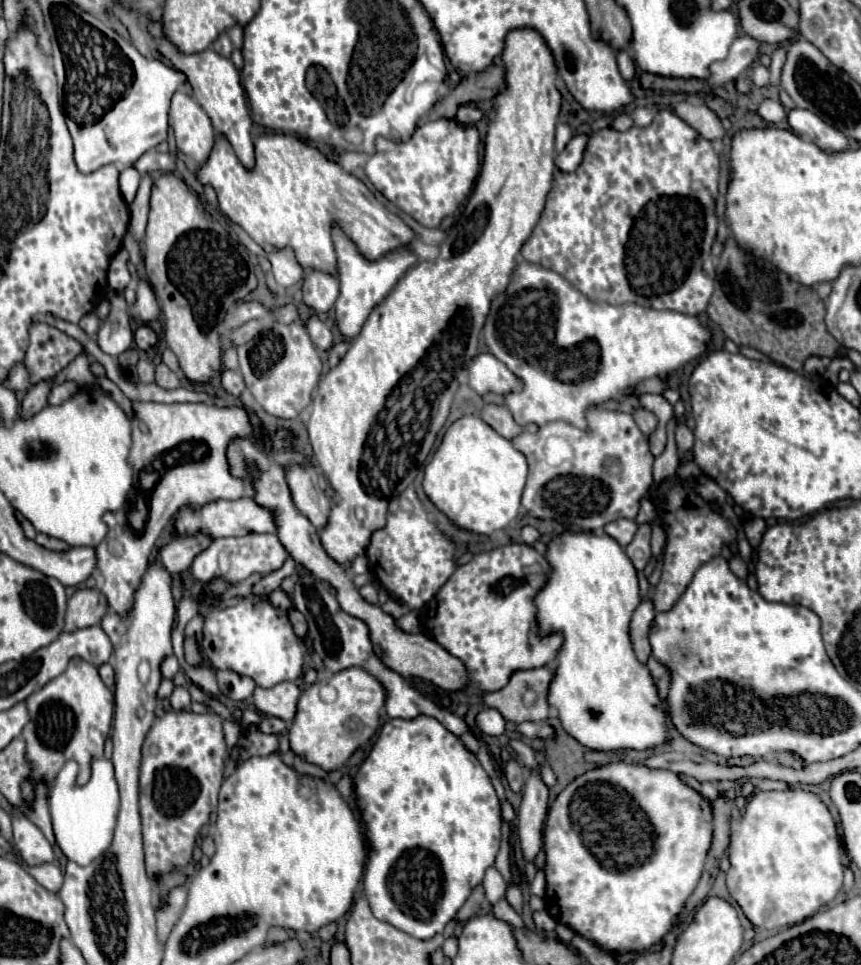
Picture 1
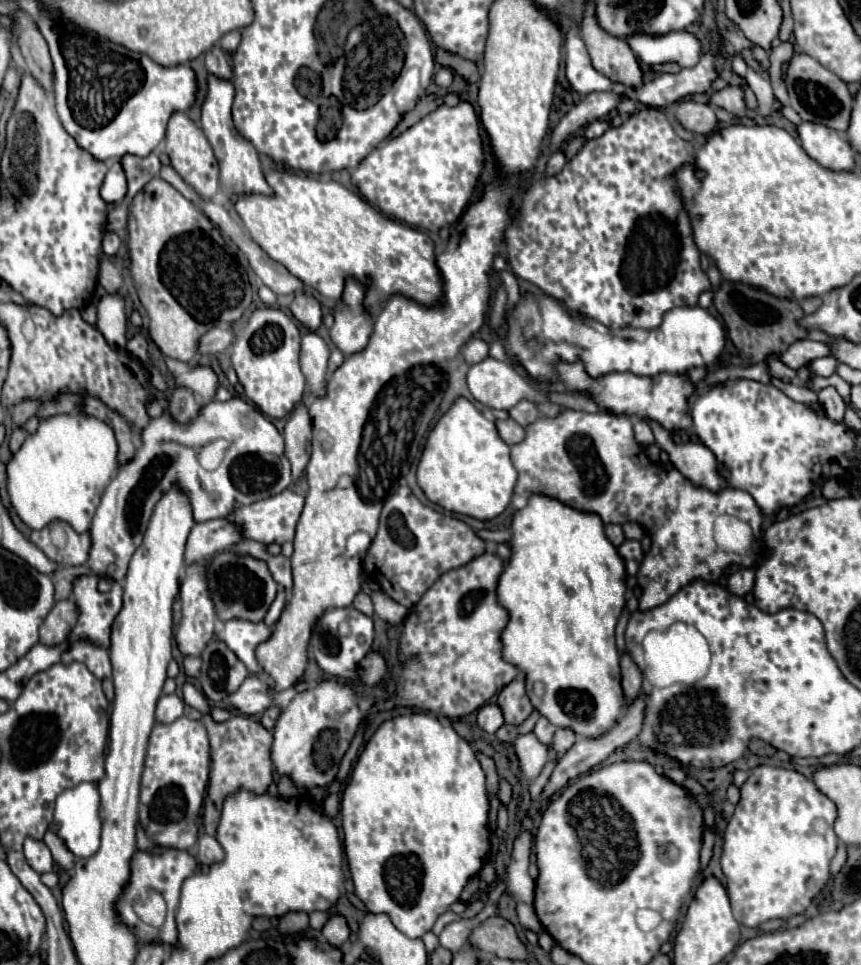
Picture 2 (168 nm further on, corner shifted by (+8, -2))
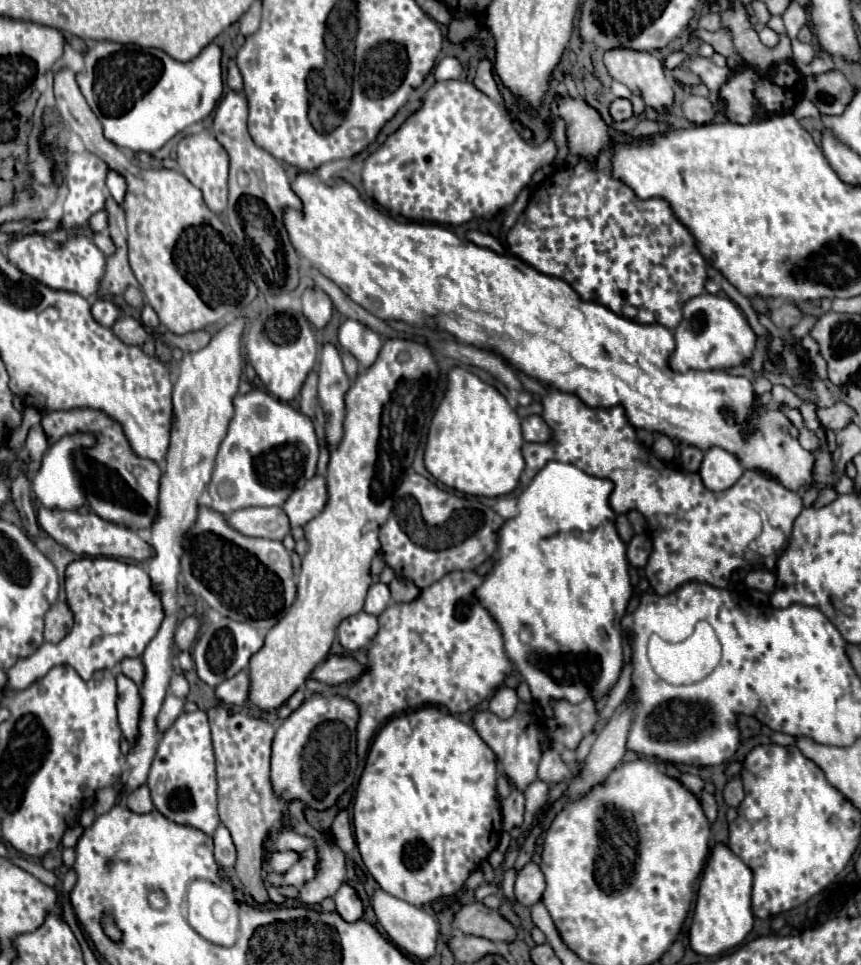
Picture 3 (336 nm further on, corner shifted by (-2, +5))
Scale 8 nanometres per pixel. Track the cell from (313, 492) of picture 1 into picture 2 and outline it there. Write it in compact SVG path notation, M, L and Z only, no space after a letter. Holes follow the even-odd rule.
M300 402L286 426L284 426L284 442L286 442L286 456L292 464L294 478L300 476L310 460L310 440L312 440L312 420L308 414L308 406Z

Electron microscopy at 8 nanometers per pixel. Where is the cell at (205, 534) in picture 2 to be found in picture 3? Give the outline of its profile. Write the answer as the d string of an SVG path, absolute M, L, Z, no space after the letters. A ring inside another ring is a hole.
M250 507L234 511L226 517L226 521L232 529L248 537L266 537L282 541L284 535L290 533L286 515L282 515L280 507Z

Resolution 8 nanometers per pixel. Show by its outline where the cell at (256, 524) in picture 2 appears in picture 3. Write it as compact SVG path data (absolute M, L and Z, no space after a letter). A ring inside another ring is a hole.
M312 477L302 489L292 491L292 495L284 501L282 511L290 519L290 527L302 527L310 519L314 519L326 503L326 481L324 477Z

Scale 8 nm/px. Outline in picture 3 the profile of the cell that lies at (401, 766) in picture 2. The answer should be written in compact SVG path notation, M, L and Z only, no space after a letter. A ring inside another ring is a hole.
M422 707L416 709L414 713L406 713L400 717L390 719L380 733L376 735L368 759L366 759L366 767L364 773L358 781L356 787L356 797L354 797L354 831L356 831L356 841L358 841L358 849L362 855L362 861L368 869L368 873L374 877L374 881L390 895L404 899L416 907L424 907L430 905L442 897L450 897L456 891L460 891L468 879L468 875L472 873L472 869L476 865L480 865L480 861L494 849L496 845L496 837L494 837L494 819L490 813L490 807L496 803L496 755L492 753L492 749L482 741L482 737L476 733L476 729L468 723L462 723L460 719L452 717L450 713L440 711L438 707Z

